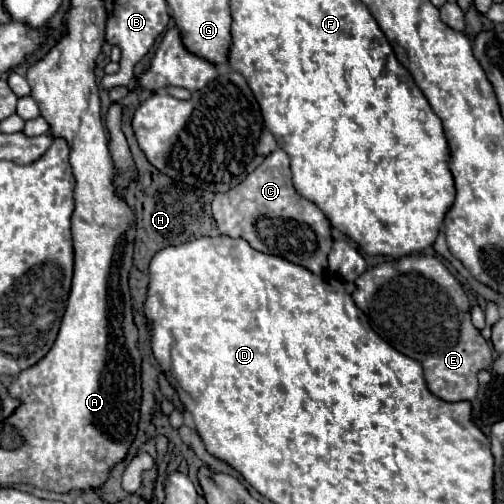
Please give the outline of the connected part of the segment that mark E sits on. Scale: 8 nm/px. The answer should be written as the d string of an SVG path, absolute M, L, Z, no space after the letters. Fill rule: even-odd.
M425 254L403 256L399 260L369 268L365 274L361 274L355 280L355 284L357 288L353 292L353 300L357 308L369 318L371 328L395 350L421 362L425 370L425 382L437 398L447 402L459 402L459 400L473 400L477 396L479 390L477 372L487 370L491 366L493 350L483 340L483 336L479 334L479 330L473 326L469 318L471 306L461 284L439 258L425 256Z

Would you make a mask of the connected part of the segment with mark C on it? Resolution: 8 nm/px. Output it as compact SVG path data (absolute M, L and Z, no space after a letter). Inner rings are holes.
M283 150L269 154L241 184L213 198L213 218L223 236L243 238L263 254L281 256L313 274L327 270L331 250L331 224L309 200L301 198L291 182L289 156Z

